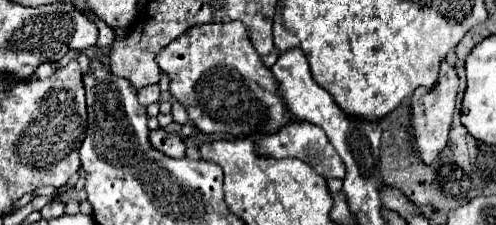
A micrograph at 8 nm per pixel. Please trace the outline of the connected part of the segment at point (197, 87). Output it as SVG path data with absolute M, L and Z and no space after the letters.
M242 22L192 26L160 50L156 62L170 78L170 94L186 108L190 122L206 134L254 136L276 134L292 122L278 96L276 78L256 54Z

